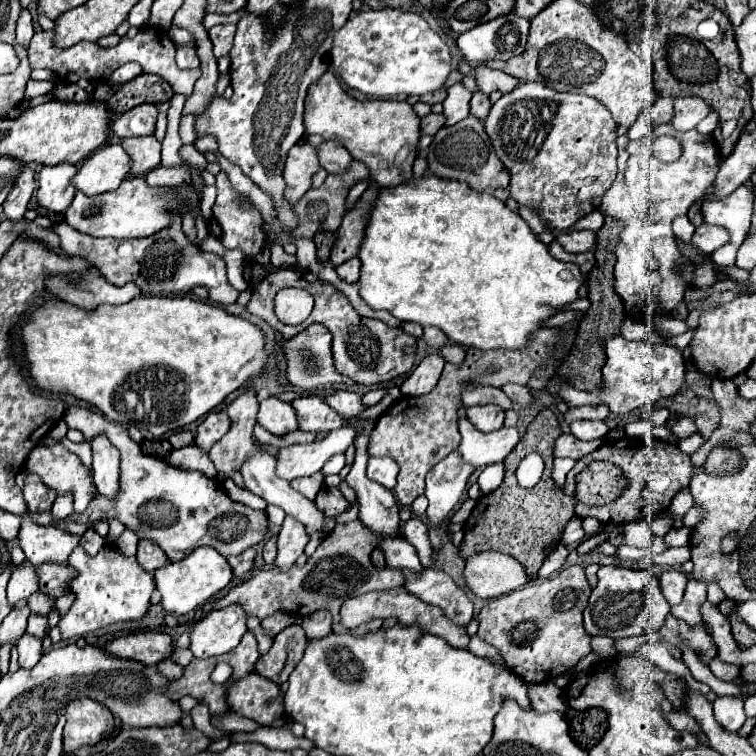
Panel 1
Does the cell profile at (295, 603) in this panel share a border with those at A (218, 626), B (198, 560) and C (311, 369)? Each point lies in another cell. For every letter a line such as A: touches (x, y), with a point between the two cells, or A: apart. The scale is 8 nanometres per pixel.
A: touches (227, 606)
B: touches (209, 599)
C: apart

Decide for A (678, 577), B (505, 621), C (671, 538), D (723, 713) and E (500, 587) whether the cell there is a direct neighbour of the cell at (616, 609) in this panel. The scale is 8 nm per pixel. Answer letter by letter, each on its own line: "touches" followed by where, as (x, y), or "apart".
A: touches (662, 593)
B: touches (583, 615)
C: apart
D: apart
E: apart

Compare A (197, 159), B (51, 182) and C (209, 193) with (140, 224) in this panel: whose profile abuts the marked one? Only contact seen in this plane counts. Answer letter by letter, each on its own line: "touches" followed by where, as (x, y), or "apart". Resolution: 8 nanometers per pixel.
A: apart
B: touches (71, 202)
C: apart

